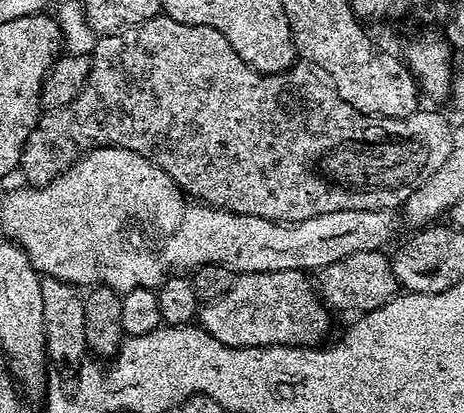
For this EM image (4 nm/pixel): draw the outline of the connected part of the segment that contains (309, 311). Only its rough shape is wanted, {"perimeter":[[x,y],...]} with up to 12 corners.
{"perimeter":[[301,270],[246,272],[199,324],[240,348],[317,346],[329,312]]}

